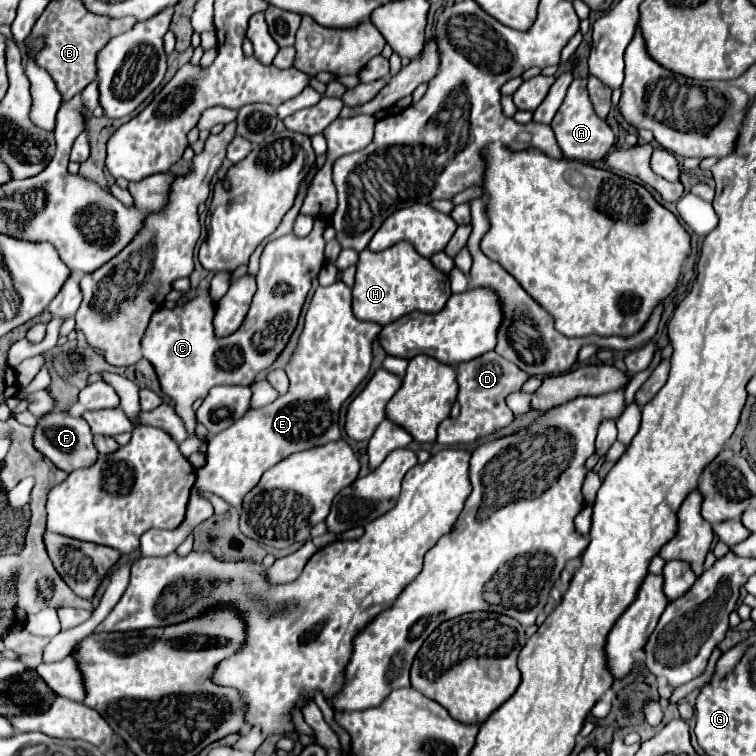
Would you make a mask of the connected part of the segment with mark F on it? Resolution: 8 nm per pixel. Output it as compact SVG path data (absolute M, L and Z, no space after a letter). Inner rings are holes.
M52 412L40 418L34 434L34 446L64 472L74 472L76 468L90 468L98 460L98 450L92 442L90 426L82 418L68 416L66 412Z

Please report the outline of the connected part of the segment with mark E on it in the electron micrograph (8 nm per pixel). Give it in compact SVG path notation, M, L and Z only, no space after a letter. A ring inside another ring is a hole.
M334 282L326 288L320 286L308 306L298 346L286 366L290 378L288 392L264 408L250 410L244 418L208 440L208 462L198 470L196 486L240 508L252 486L280 460L308 448L342 440L340 408L366 378L372 364L372 342L378 334L380 324L362 322L354 316L352 294L344 282Z

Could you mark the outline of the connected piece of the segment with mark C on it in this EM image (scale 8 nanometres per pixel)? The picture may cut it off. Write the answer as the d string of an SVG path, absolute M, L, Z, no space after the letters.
M354 116L354 118L338 118L334 124L328 126L328 158L326 164L314 176L312 184L308 186L308 194L302 204L302 212L314 216L316 226L306 238L286 234L276 240L270 240L264 246L259 272L256 275L256 294L239 330L222 340L214 336L214 328L212 328L214 304L210 296L198 296L184 306L176 306L174 310L160 308L152 316L146 336L142 340L144 358L154 364L162 384L162 392L176 402L176 412L186 422L190 436L196 434L196 416L192 409L194 400L206 396L210 388L220 384L250 386L258 376L258 372L266 370L282 352L282 348L288 344L288 338L296 328L312 280L314 276L318 276L324 264L322 232L326 228L326 218L336 208L336 186L332 182L332 164L336 158L344 154L362 150L374 136L374 124L376 120L372 116Z

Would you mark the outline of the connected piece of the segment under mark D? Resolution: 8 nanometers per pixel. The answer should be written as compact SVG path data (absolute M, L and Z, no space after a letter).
M486 352L478 358L472 358L458 368L458 402L460 402L460 416L450 422L442 422L438 426L438 444L442 446L456 446L456 444L474 444L480 438L486 438L508 424L512 424L514 414L506 406L506 396L520 390L526 380L530 378L524 370L520 370L510 360L504 360L496 352Z

